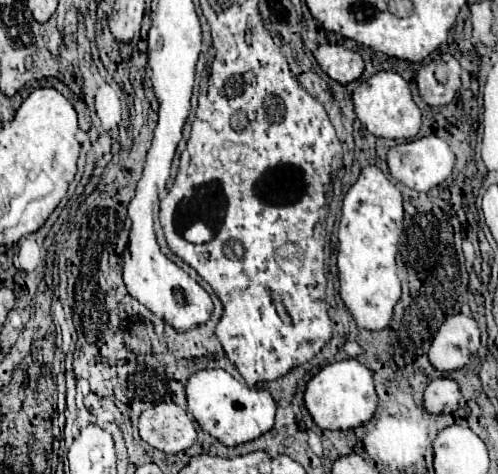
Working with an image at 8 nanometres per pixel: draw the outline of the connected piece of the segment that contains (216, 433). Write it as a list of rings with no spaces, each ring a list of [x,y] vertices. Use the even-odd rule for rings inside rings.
[[[203,369],[191,375],[191,381],[187,381],[187,403],[203,431],[227,447],[257,439],[273,427],[275,401],[271,393],[261,387],[247,387],[239,383],[225,369]]]

